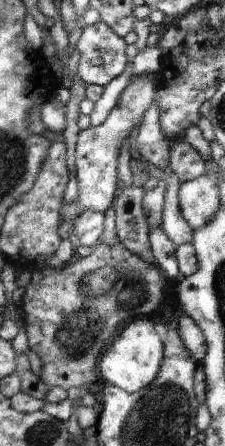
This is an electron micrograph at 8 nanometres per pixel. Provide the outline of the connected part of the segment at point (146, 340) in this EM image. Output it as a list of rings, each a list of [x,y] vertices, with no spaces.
[[[137,317],[128,322],[127,327],[117,337],[116,343],[101,359],[100,369],[106,384],[113,385],[125,392],[134,393],[143,390],[155,380],[163,360],[163,344],[155,332],[155,326],[149,318]]]

